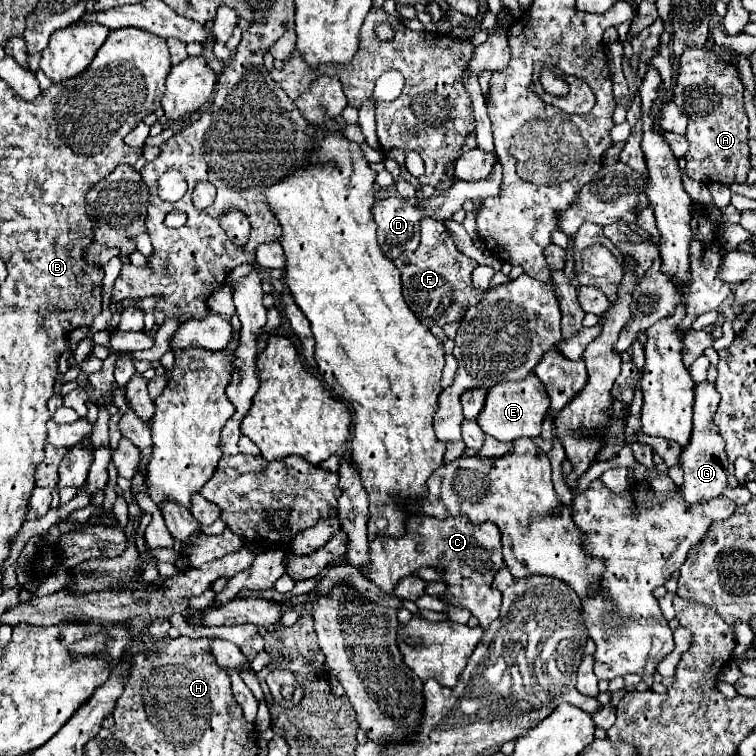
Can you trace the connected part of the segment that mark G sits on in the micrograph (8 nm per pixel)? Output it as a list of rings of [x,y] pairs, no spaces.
[[[703,382],[695,388],[695,404],[693,404],[693,436],[689,446],[681,452],[681,468],[685,472],[685,482],[681,492],[685,492],[685,500],[697,502],[703,498],[717,498],[727,486],[727,454],[725,442],[719,436],[717,426],[713,424],[713,412],[717,410],[719,396],[713,384]]]

